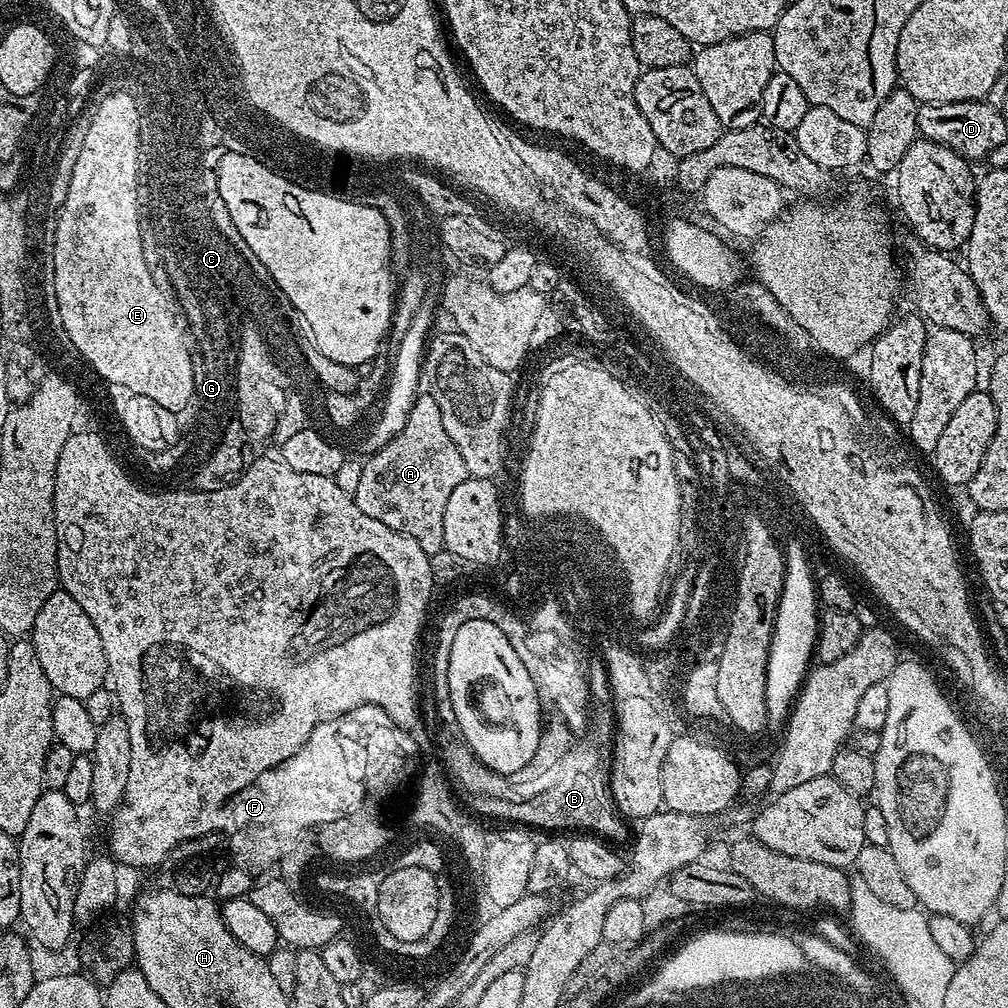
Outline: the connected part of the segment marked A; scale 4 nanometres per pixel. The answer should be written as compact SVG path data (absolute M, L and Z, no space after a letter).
M420 390L416 393L415 404L409 410L406 424L384 448L371 453L364 460L362 482L358 482L355 494L356 505L362 514L370 514L382 526L394 530L403 536L409 536L424 553L430 557L445 551L446 542L446 506L450 502L450 494L462 482L469 479L466 461L462 458L462 450L454 444L454 438L446 432L442 422L442 410L438 410L438 402L432 397L431 391Z

